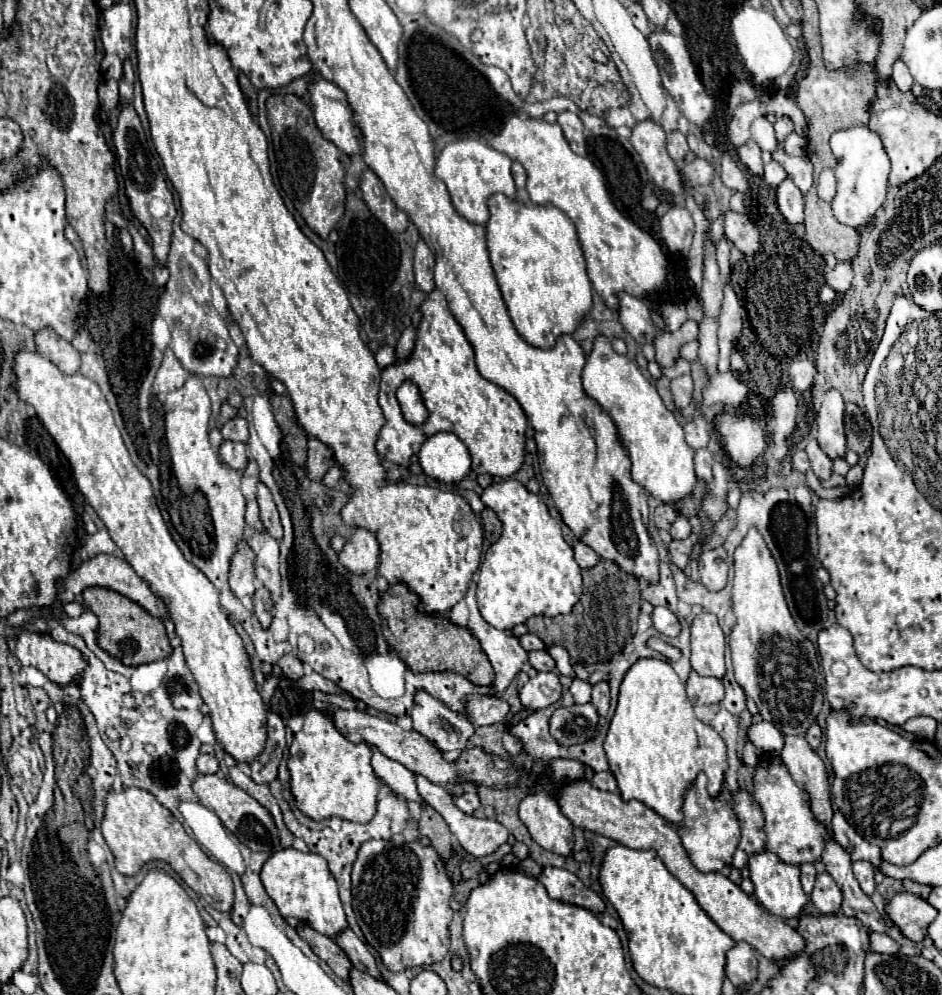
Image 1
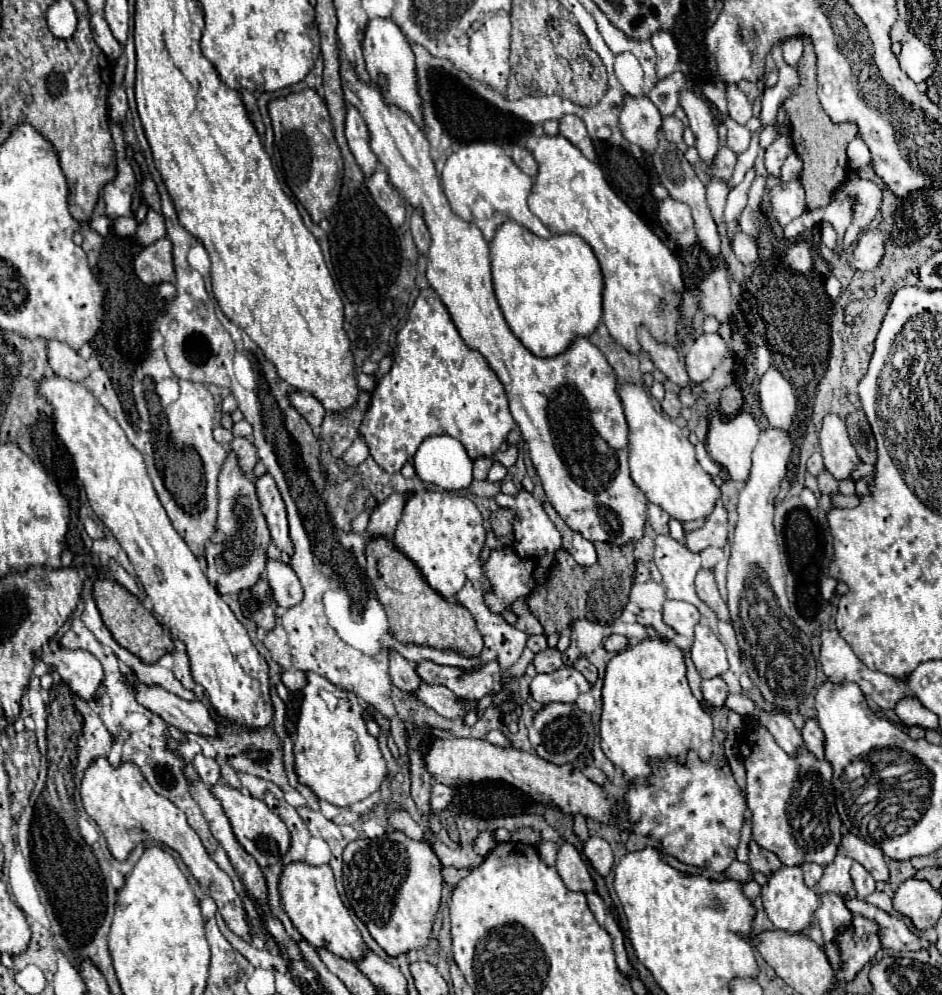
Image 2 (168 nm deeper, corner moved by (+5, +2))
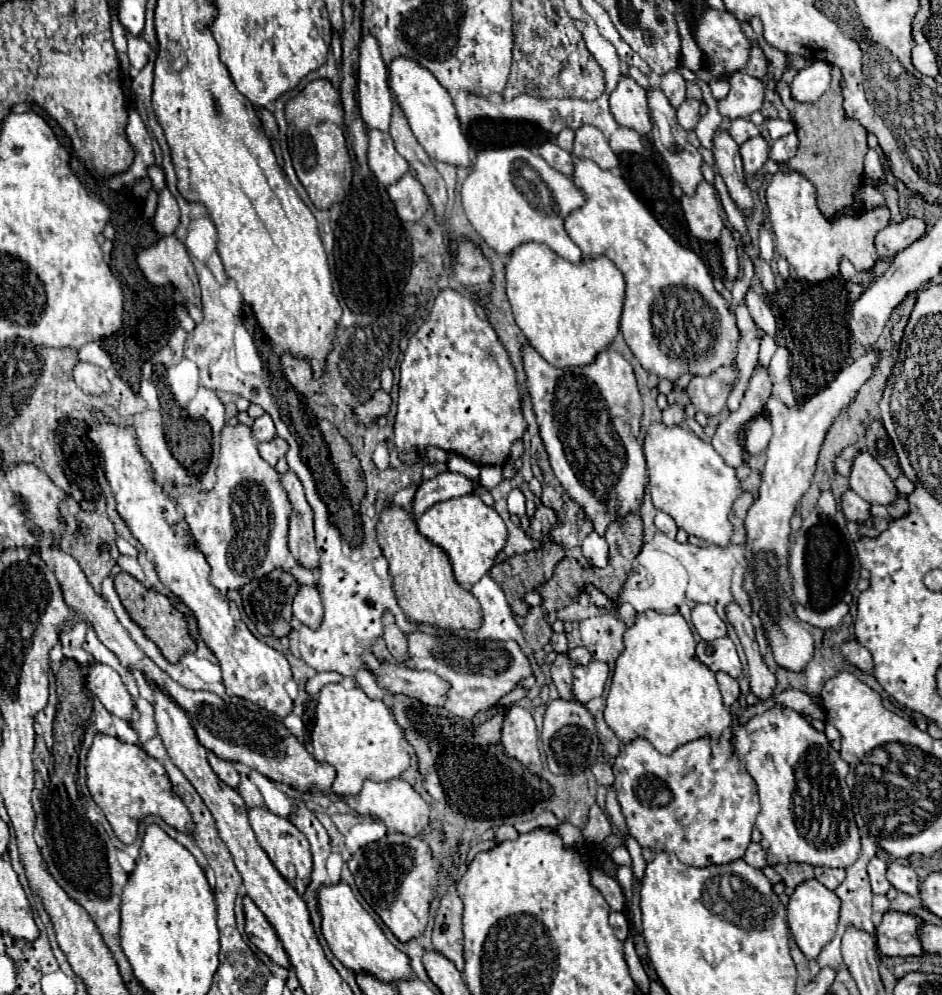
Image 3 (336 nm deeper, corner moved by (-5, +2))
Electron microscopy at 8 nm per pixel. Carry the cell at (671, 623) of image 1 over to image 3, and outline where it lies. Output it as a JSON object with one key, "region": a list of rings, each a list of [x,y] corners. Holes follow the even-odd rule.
{"region":[[[696,604],[692,608],[692,624],[702,640],[716,640],[726,636],[726,624],[718,618],[710,604]]]}

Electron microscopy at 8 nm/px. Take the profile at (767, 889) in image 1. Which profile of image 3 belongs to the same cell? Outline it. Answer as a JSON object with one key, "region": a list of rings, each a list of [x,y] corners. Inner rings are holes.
{"region":[[[814,878],[804,880],[802,884],[798,884],[794,888],[794,894],[788,900],[786,916],[788,916],[790,932],[808,960],[818,958],[822,946],[828,944],[828,940],[832,940],[832,936],[836,932],[836,922],[838,922],[838,910],[840,910],[840,898],[832,890],[824,888],[818,880],[814,880]]]}

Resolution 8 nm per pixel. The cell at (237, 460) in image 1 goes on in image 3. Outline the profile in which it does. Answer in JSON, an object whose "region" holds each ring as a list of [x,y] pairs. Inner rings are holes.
{"region":[[[274,438],[274,440],[270,440],[270,442],[262,442],[262,444],[258,444],[258,452],[260,452],[260,456],[262,456],[270,466],[276,466],[278,458],[284,456],[286,450],[288,450],[288,444],[286,444],[284,440],[280,440],[280,438]]]}

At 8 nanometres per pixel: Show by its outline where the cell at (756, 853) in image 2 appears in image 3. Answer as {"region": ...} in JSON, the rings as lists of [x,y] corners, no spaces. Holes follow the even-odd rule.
{"region":[[[796,862],[776,864],[774,870],[782,876],[782,882],[790,888],[796,888],[796,884],[812,878],[812,866],[810,864],[796,864]]]}

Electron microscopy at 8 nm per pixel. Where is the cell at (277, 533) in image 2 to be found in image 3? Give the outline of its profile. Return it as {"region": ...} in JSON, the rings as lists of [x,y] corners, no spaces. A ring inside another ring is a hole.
{"region":[[[286,472],[282,476],[282,488],[290,500],[292,516],[288,530],[288,548],[296,562],[304,568],[316,568],[318,552],[314,544],[314,524],[312,524],[312,508],[306,502],[304,488],[294,472]]]}

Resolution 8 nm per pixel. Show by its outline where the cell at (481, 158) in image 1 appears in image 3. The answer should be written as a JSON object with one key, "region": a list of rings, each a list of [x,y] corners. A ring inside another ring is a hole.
{"region":[[[524,146],[490,148],[478,152],[470,174],[462,182],[462,206],[484,242],[502,256],[508,256],[516,244],[536,240],[552,248],[570,262],[578,262],[582,252],[562,228],[562,220],[576,204],[584,204],[584,196],[576,192],[570,176],[550,168],[538,154]]]}

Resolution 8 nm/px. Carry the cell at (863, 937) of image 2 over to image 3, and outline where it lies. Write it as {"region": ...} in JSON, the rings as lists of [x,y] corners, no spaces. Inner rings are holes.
{"region":[[[886,912],[876,926],[876,946],[882,956],[918,956],[922,946],[916,938],[916,918],[902,912]]]}

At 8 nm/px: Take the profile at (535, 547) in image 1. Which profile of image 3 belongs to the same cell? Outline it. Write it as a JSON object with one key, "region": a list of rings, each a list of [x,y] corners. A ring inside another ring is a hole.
{"region":[[[512,490],[508,494],[508,510],[510,514],[524,514],[524,494],[520,490]]]}

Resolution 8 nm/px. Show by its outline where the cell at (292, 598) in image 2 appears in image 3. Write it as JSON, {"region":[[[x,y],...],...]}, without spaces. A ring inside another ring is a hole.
{"region":[[[300,584],[298,592],[294,596],[294,616],[308,624],[310,628],[316,628],[322,620],[322,604],[320,604],[320,594],[316,586]]]}

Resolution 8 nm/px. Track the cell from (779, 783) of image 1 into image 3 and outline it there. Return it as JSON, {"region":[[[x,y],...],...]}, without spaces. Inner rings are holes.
{"region":[[[776,708],[750,718],[750,722],[742,728],[734,728],[732,744],[758,786],[762,810],[756,818],[756,828],[762,832],[760,844],[768,854],[770,866],[778,862],[782,864],[806,862],[812,866],[848,868],[850,864],[856,862],[856,856],[860,854],[860,834],[852,814],[850,790],[844,782],[848,774],[848,764],[828,744],[822,732],[814,730],[804,720],[802,714],[790,708]]]}

